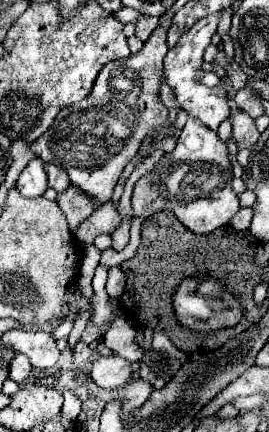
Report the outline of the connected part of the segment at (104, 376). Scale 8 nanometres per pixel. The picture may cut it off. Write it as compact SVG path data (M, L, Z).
M108 355L108 357L98 357L96 361L92 361L90 377L100 387L118 389L132 379L132 369L126 359L118 355Z

